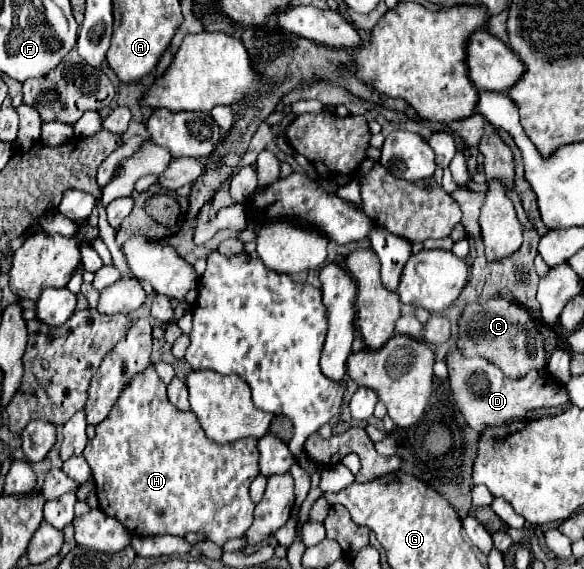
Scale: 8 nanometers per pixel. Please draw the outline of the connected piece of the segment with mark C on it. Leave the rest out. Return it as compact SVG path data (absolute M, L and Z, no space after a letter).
M505 298L467 306L459 320L459 330L463 330L463 334L457 346L465 358L481 356L491 364L497 364L497 368L501 368L501 372L505 372L505 376L513 380L523 378L531 368L541 370L545 366L543 336L537 332L533 318L527 310L519 308L517 304Z

